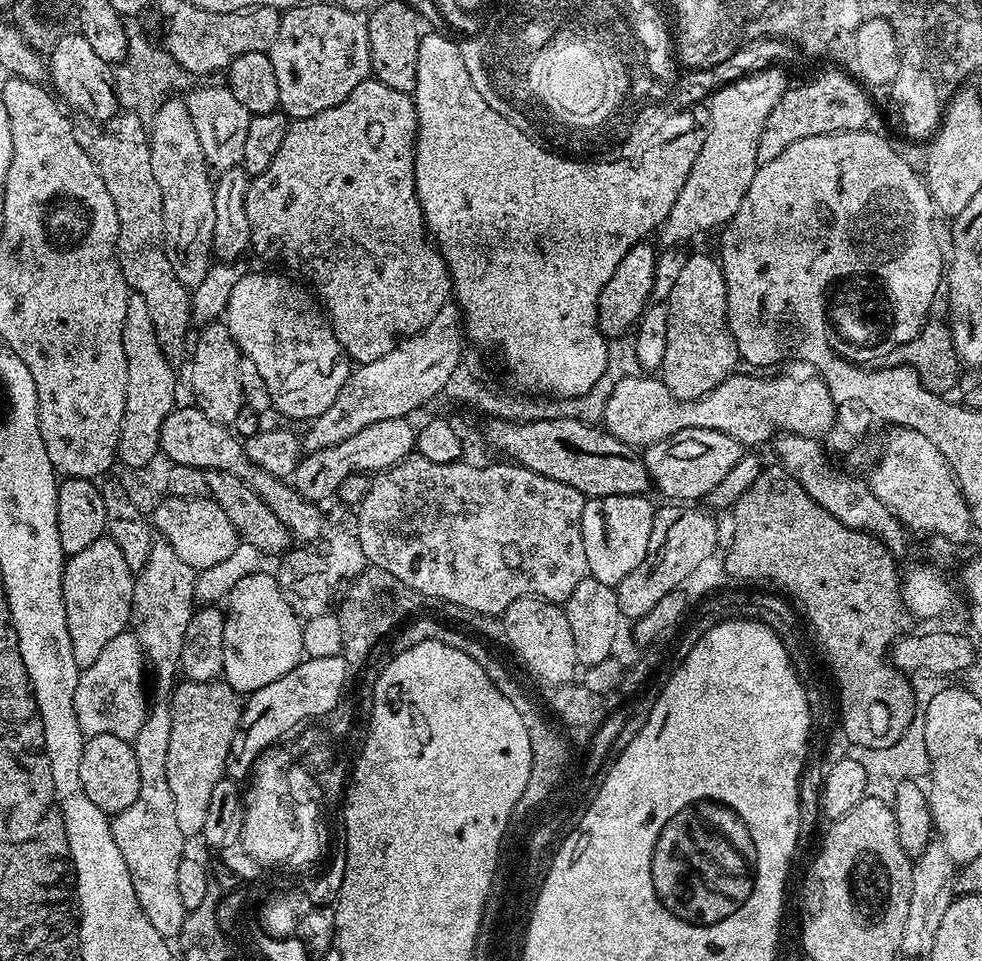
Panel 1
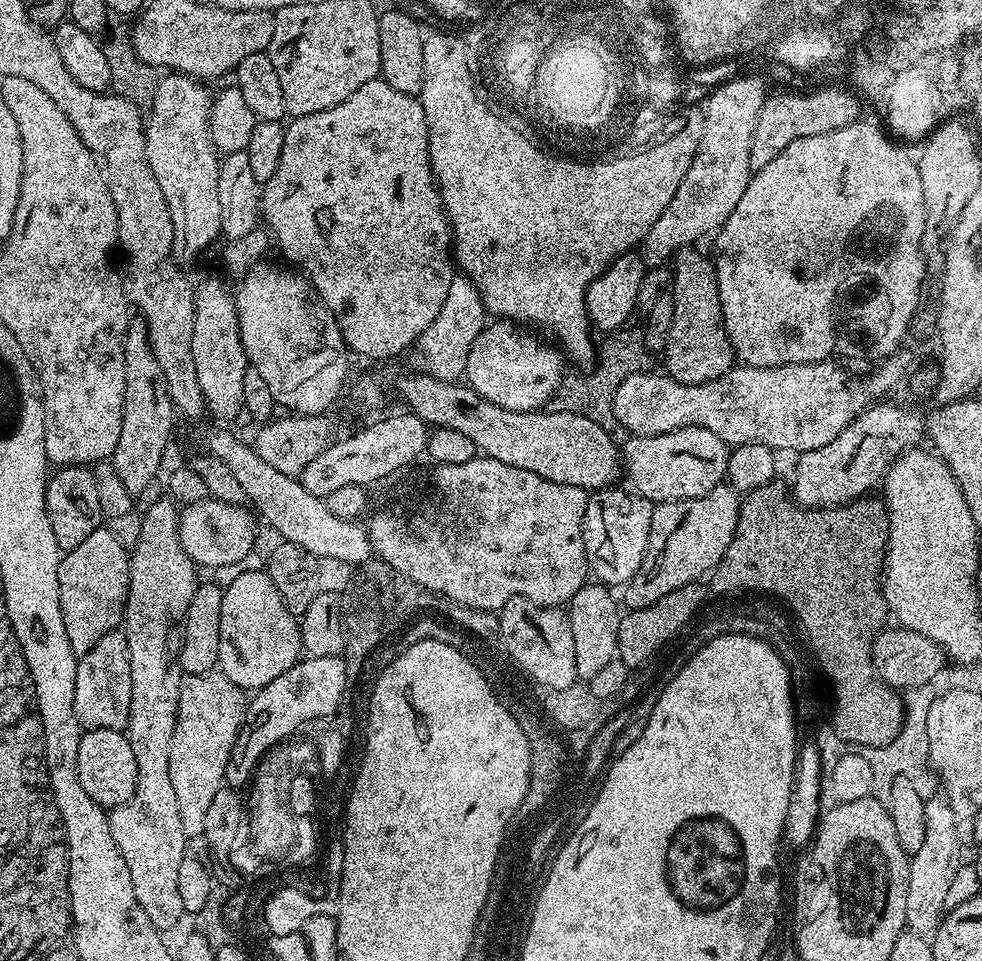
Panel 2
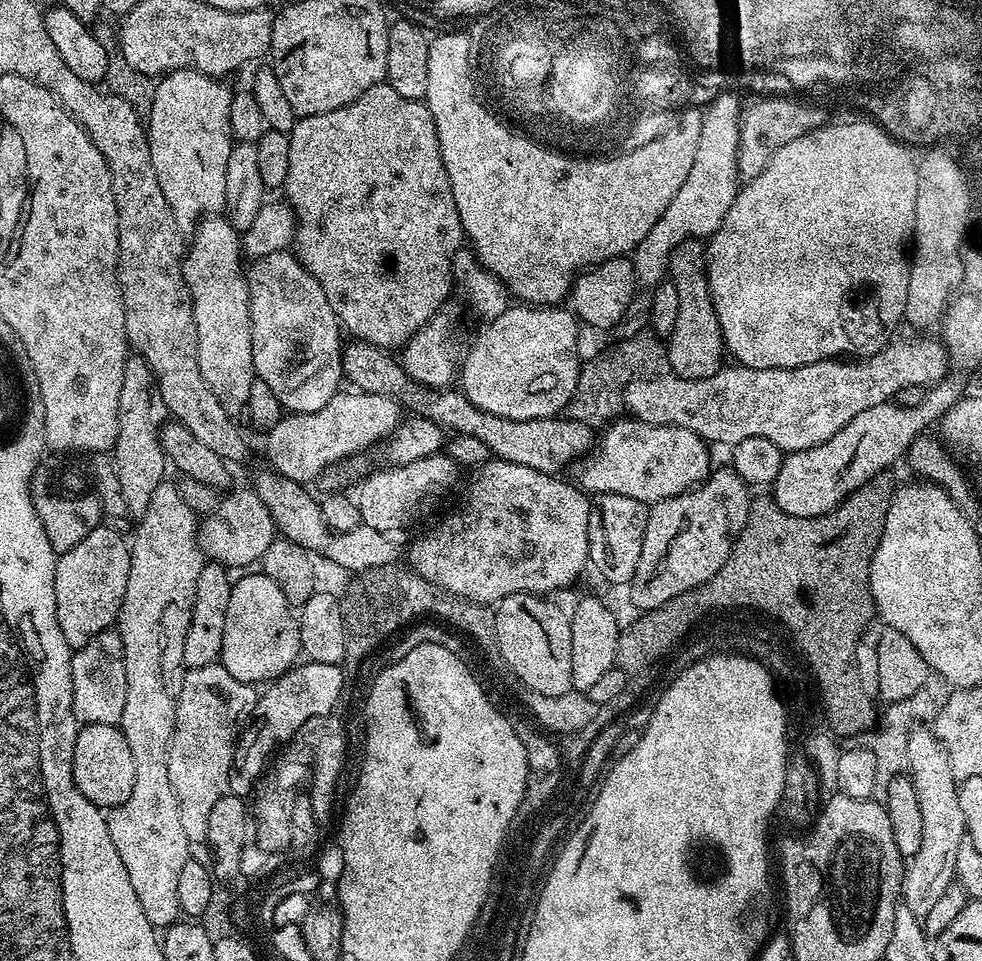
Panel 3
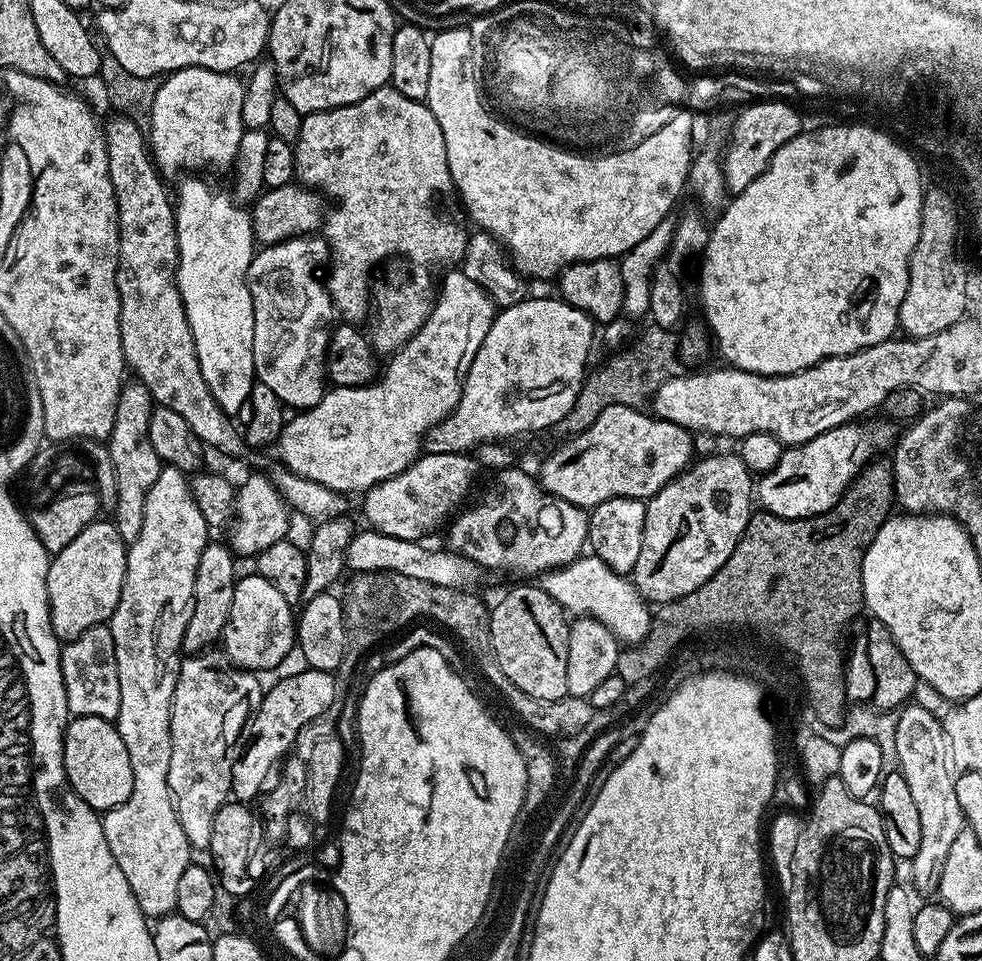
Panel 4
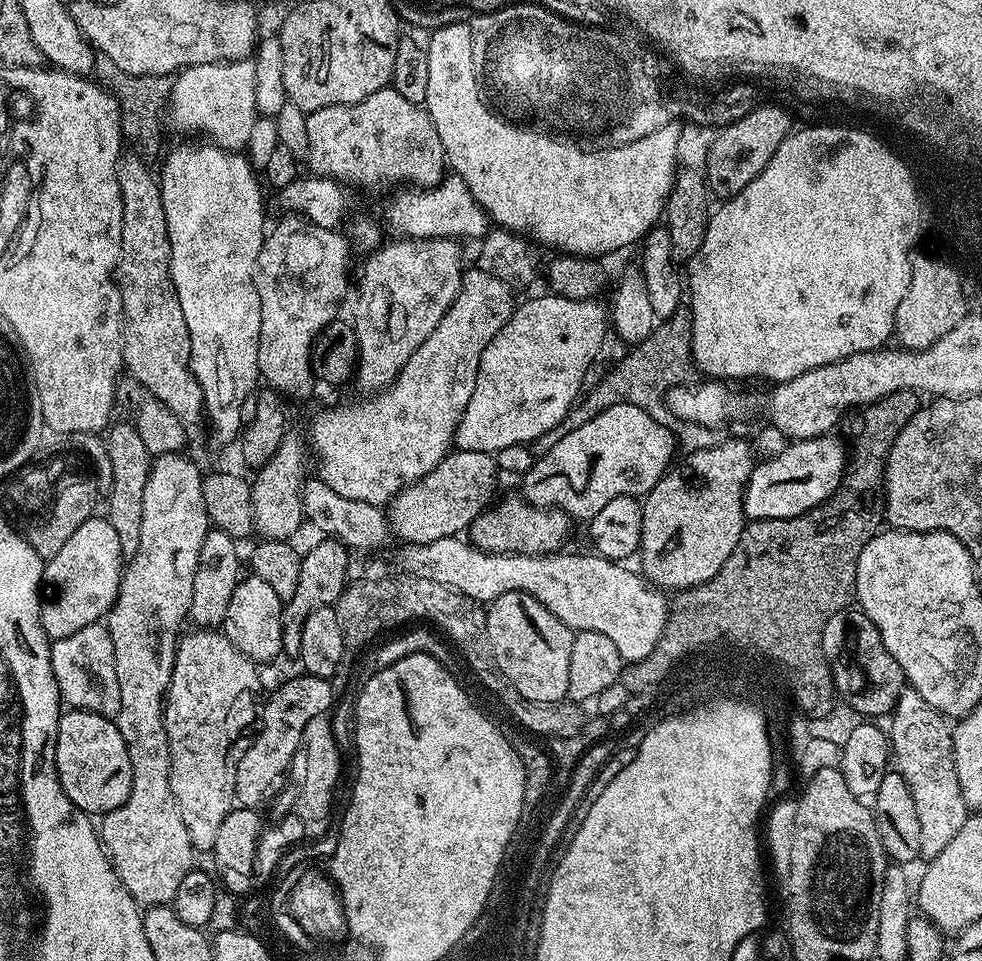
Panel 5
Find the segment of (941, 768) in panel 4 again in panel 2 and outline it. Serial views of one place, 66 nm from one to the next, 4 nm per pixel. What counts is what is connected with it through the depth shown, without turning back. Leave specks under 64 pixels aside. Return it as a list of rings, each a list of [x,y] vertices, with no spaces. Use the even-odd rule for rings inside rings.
[[[943,795],[925,799],[926,806],[926,838],[922,846],[918,849],[918,854],[914,854],[908,861],[910,870],[910,882],[906,886],[906,925],[911,931],[919,934],[932,934],[940,927],[941,920],[946,915],[946,893],[950,886],[950,881],[954,879],[954,874],[958,874],[962,863],[960,857],[960,847],[962,841],[956,829],[955,814]]]

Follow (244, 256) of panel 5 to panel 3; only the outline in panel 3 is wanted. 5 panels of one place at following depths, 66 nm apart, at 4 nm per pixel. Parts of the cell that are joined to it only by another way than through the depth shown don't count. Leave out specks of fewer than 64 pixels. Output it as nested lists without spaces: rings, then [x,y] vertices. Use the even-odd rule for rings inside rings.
[[[209,214],[191,233],[190,247],[184,253],[184,277],[198,330],[198,366],[210,390],[214,390],[214,398],[218,398],[226,411],[233,414],[247,409],[250,382],[256,379],[252,361],[248,282],[245,269],[240,269],[240,237],[241,233],[223,215]]]

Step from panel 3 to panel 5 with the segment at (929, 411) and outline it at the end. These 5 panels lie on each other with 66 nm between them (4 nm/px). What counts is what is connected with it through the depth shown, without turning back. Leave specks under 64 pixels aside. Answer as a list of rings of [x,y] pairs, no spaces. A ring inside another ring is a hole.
[[[836,434],[797,440],[789,443],[782,454],[761,459],[744,488],[745,517],[749,521],[794,518],[827,502],[840,489],[844,469],[848,467],[849,453],[841,440]]]

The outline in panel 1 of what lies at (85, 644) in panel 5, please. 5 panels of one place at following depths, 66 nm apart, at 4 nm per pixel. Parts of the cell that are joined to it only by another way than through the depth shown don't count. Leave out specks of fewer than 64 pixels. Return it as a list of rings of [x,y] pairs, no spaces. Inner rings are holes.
[[[131,631],[106,642],[102,654],[81,671],[74,690],[74,714],[85,737],[114,734],[129,742],[136,739],[150,707],[150,700],[144,697],[144,672],[146,676],[144,653]]]

